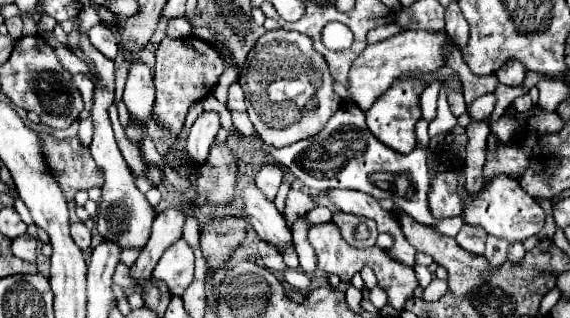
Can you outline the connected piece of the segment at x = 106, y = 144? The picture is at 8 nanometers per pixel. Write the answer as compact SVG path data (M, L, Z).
M83 33L81 39L81 49L83 53L89 57L89 61L95 65L93 71L97 73L99 85L95 87L95 105L91 111L91 119L95 123L95 135L91 141L91 155L97 161L97 165L103 169L105 173L105 185L103 185L103 195L97 207L97 215L95 215L95 223L97 223L97 233L105 239L105 241L113 241L117 243L121 249L143 249L151 237L151 225L155 221L155 209L149 205L149 201L145 199L145 195L137 189L135 181L133 181L133 173L127 167L117 141L113 137L113 129L111 129L111 121L107 115L107 107L113 103L113 91L115 91L115 83L113 83L113 61L107 59L103 53L97 53L97 49L93 49L93 45L87 41L87 35Z

